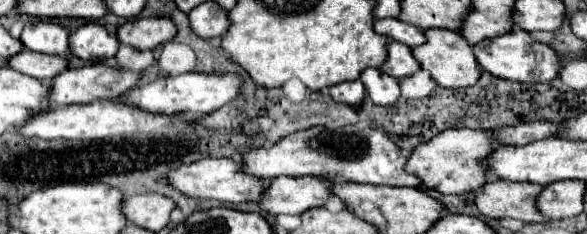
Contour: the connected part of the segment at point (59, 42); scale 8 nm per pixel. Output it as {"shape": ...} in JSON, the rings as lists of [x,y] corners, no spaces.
{"shape":[[[34,20],[28,22],[22,30],[22,44],[28,50],[44,52],[44,54],[66,54],[70,50],[68,44],[68,28],[50,20]]]}

